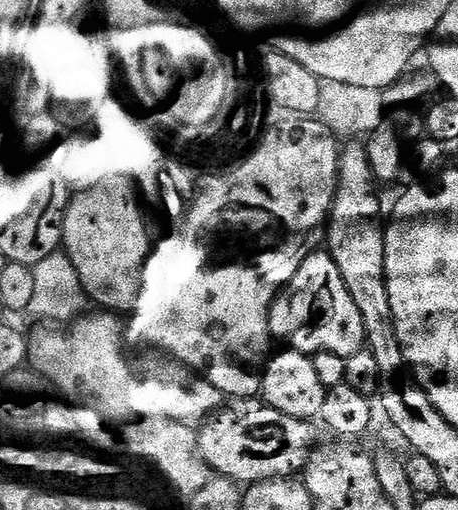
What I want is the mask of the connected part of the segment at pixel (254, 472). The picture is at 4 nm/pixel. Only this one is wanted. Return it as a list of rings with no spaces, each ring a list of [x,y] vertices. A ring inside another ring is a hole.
[[[257,397],[233,399],[201,424],[197,431],[197,456],[214,476],[231,479],[238,485],[289,479],[304,468],[315,446],[313,425],[304,419],[287,417],[287,413],[271,409]]]

